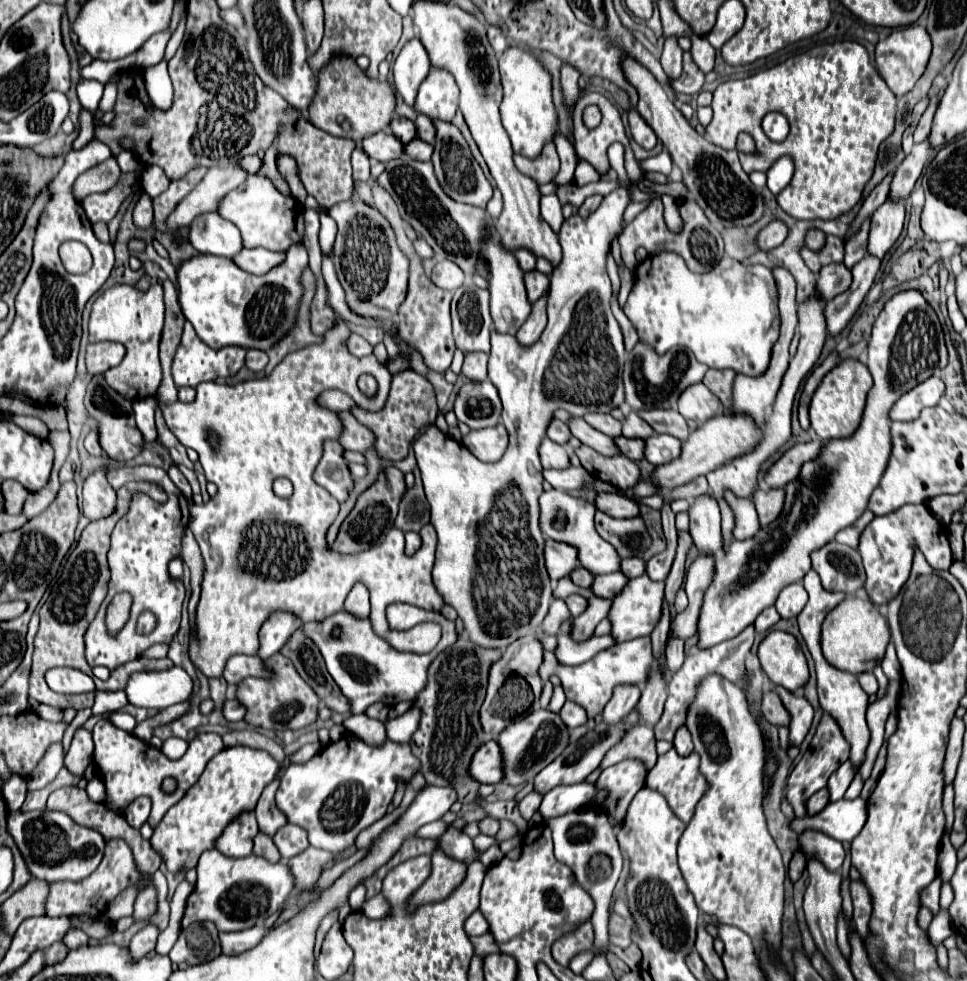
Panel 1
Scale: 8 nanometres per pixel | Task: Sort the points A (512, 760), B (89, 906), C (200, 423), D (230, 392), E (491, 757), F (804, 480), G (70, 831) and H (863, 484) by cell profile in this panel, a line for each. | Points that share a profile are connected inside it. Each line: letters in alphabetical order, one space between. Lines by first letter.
A
B
C D
E
F H
G

